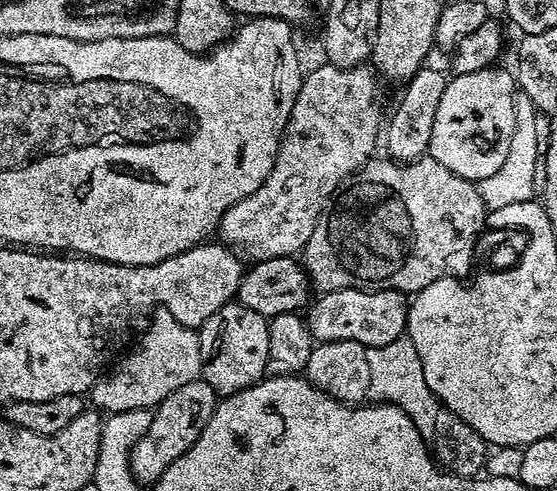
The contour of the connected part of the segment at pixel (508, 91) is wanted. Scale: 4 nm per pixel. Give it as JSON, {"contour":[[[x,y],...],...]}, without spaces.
{"contour":[[[501,68],[480,69],[447,80],[430,131],[428,156],[443,163],[447,171],[455,171],[455,175],[474,183],[495,175],[511,147],[517,111],[515,77],[510,70],[508,73]]]}

